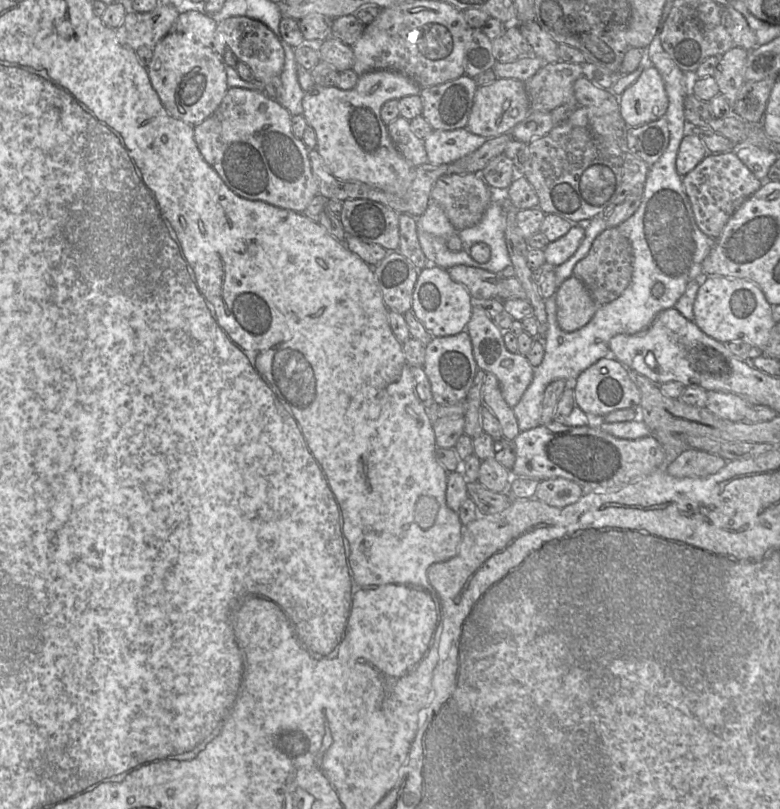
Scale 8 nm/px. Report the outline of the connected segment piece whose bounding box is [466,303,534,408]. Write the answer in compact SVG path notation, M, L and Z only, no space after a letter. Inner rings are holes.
M478 303L472 306L472 314L466 326L466 331L471 339L472 352L478 369L486 373L492 373L497 377L504 400L513 408L518 404L532 382L534 368L526 356L508 351L504 343L504 332L494 323L484 308Z

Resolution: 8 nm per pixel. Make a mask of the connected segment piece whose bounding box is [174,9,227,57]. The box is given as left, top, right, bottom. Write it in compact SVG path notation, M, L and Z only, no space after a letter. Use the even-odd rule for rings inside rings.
M182 9L176 20L174 30L190 36L193 40L210 48L222 56L227 47L216 21L206 12Z

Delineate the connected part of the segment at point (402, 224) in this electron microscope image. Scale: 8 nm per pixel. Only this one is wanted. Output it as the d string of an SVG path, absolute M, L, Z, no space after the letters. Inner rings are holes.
M406 213L399 214L399 234L398 251L401 254L408 258L418 270L430 264L418 240L417 218Z

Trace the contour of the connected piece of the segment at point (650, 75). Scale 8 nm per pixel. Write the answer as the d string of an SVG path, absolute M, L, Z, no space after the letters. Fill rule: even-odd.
M645 64L639 78L619 96L621 116L629 128L665 117L668 97L657 69Z

